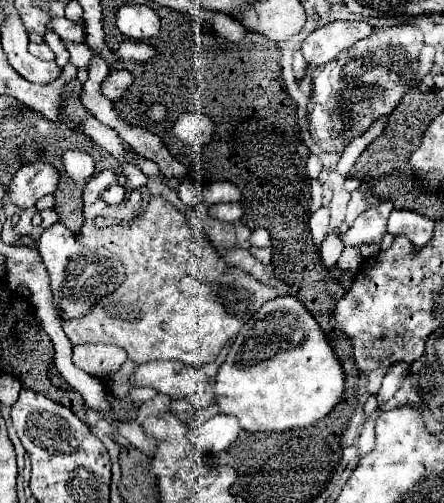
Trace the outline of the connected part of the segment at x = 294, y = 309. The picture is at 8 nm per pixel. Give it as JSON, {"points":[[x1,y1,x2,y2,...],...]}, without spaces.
{"points":[[276,297,262,305,258,313,246,321,228,349,226,361,214,379,216,405,222,415,234,415,240,427,250,433,284,433,304,429,324,419,340,401,344,391,342,367,328,345,326,335,296,297]]}

